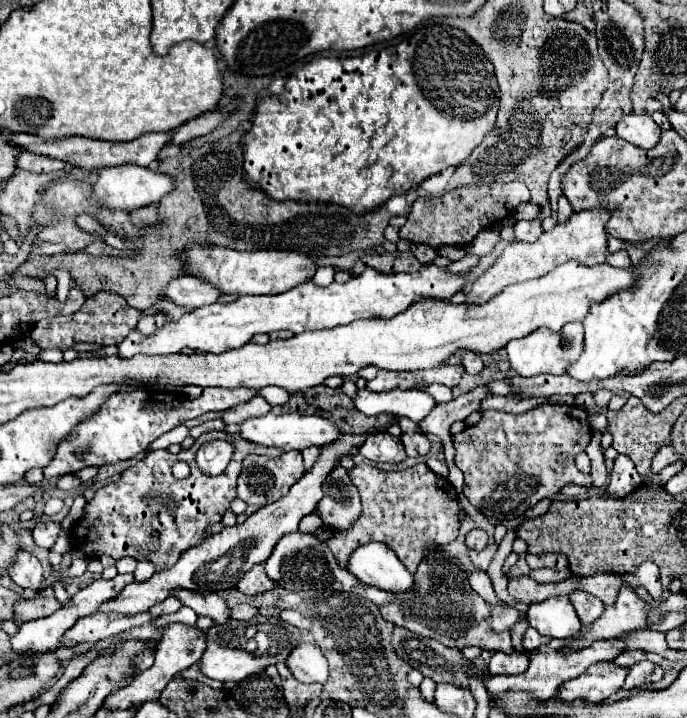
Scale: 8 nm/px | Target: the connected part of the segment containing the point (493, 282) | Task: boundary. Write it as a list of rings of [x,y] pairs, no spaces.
[[[585,209],[579,213],[573,213],[565,223],[555,225],[551,231],[545,231],[537,241],[533,243],[525,243],[525,241],[515,241],[513,245],[509,245],[503,255],[497,259],[497,263],[483,273],[471,287],[471,291],[467,293],[469,303],[473,305],[481,305],[487,303],[491,297],[495,297],[497,293],[503,291],[503,287],[519,283],[519,281],[529,281],[535,277],[543,277],[545,273],[549,273],[551,269],[555,269],[557,265],[575,259],[581,265],[599,265],[605,263],[607,257],[607,221],[611,217],[609,209]]]

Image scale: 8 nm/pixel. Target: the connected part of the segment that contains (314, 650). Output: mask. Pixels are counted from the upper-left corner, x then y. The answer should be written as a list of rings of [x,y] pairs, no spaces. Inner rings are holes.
[[[303,641],[287,659],[287,667],[301,683],[325,683],[329,677],[327,659],[315,643]]]

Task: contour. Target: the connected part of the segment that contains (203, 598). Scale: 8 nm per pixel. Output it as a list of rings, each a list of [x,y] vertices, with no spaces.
[[[179,589],[179,591],[175,591],[175,597],[183,605],[191,607],[195,613],[205,615],[205,617],[211,617],[215,621],[215,625],[221,625],[221,623],[231,621],[231,609],[227,607],[225,599],[221,599],[217,593],[203,595],[203,593],[193,593],[193,591]]]

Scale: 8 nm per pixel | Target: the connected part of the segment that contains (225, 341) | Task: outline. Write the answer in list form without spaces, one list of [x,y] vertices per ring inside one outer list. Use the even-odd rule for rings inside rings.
[[[433,263],[421,265],[415,273],[379,273],[375,269],[365,269],[361,275],[351,277],[347,283],[331,283],[329,287],[319,287],[311,281],[301,283],[279,295],[247,295],[233,303],[205,305],[191,313],[185,313],[177,323],[171,321],[157,329],[155,335],[143,337],[137,329],[119,343],[121,357],[133,357],[135,353],[181,353],[183,349],[203,351],[203,353],[225,353],[227,349],[239,349],[247,345],[257,333],[273,333],[289,329],[293,333],[333,329],[339,325],[349,325],[355,319],[391,319],[405,309],[409,309],[419,299],[451,299],[465,287],[465,273],[449,273]]]

